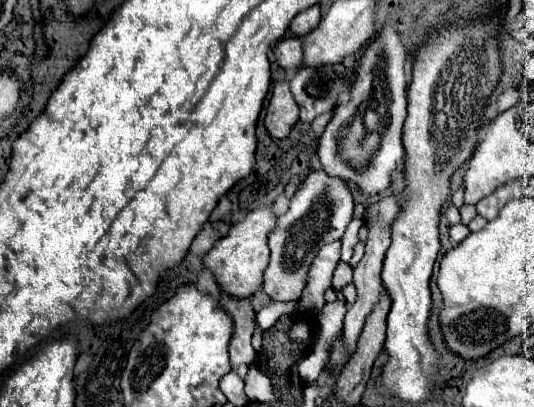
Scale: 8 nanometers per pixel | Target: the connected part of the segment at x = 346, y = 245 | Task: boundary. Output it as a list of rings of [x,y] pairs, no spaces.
[[[362,218],[353,219],[349,223],[343,238],[341,238],[341,260],[343,260],[343,262],[349,262],[349,258],[352,258],[354,247],[359,241],[359,229],[364,225],[365,221]]]

